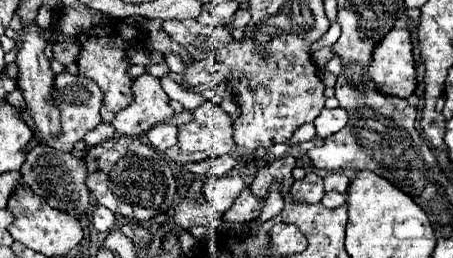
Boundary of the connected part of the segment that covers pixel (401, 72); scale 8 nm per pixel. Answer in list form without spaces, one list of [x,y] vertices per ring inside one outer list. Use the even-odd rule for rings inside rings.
[[[398,21],[394,29],[376,45],[368,73],[382,93],[410,97],[416,91],[418,81],[406,21]]]

